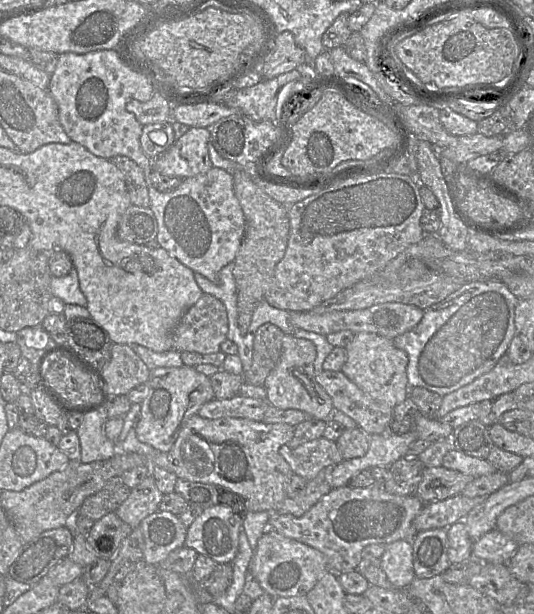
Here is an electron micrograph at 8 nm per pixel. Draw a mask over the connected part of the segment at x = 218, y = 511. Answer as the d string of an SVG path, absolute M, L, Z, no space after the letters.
M226 504L208 507L187 528L185 546L217 564L232 563L237 555L243 516Z

